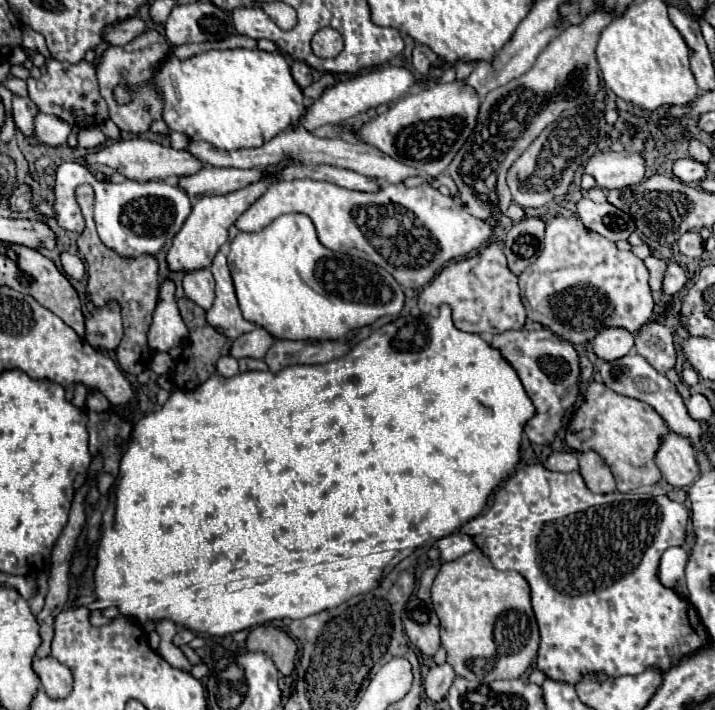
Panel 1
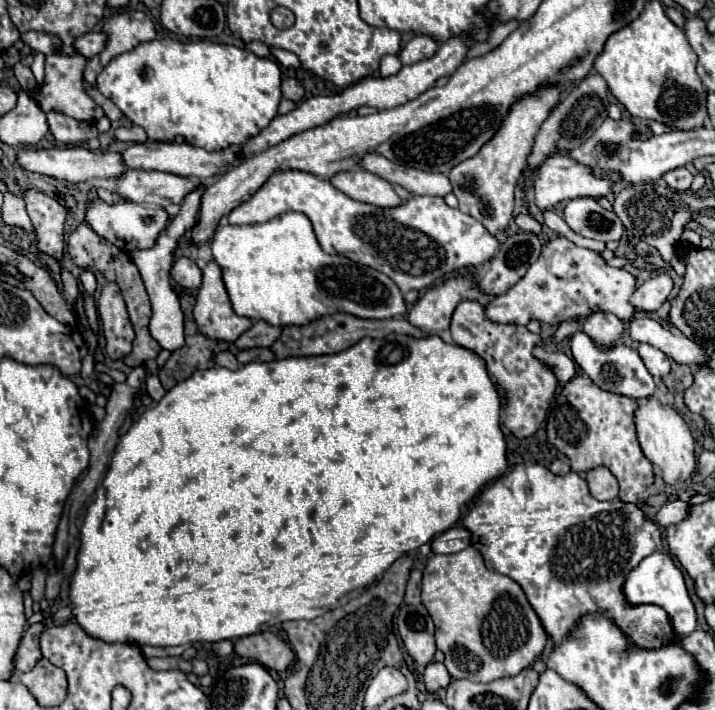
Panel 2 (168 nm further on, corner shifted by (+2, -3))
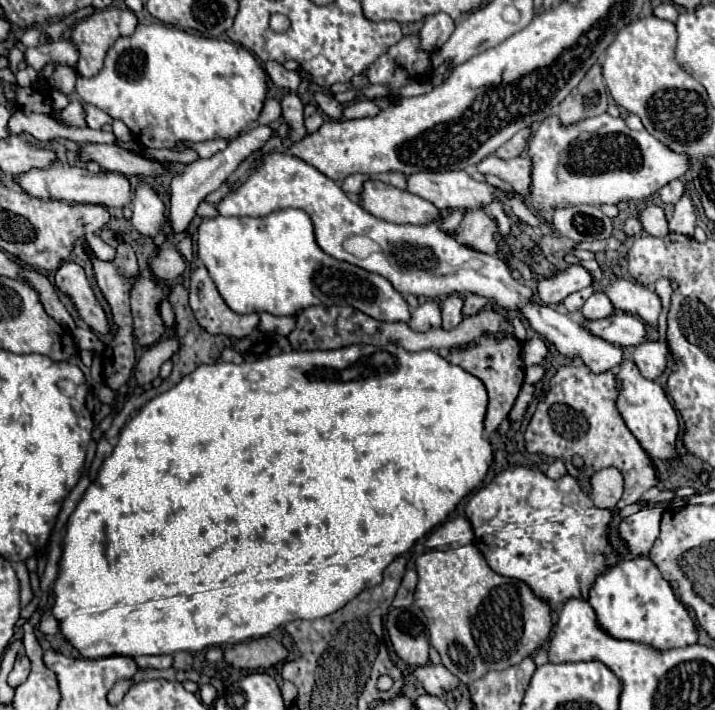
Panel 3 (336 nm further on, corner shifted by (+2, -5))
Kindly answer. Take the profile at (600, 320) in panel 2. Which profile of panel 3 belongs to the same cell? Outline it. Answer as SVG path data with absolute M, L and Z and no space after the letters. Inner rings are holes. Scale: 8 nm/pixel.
M604 293L592 295L592 297L584 303L584 307L582 307L582 311L580 311L580 315L582 315L584 319L588 319L588 321L604 319L604 317L610 317L612 313L614 313L614 307L612 307L610 299L608 299Z

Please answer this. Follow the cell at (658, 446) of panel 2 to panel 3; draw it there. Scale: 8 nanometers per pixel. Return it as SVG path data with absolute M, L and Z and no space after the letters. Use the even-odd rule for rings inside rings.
M624 359L624 365L620 365L618 379L622 381L622 393L618 397L618 411L622 419L626 421L628 429L632 435L640 441L642 449L662 461L672 461L678 457L676 453L676 443L680 439L680 423L678 423L678 413L674 411L672 403L668 401L664 389L658 383L652 383L650 379L644 379L636 365L628 359Z

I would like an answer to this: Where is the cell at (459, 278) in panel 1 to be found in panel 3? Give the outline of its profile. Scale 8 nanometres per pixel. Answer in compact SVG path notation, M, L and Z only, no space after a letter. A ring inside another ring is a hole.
M424 301L414 313L408 323L416 331L426 331L430 327L440 327L442 325L442 309L436 301Z

